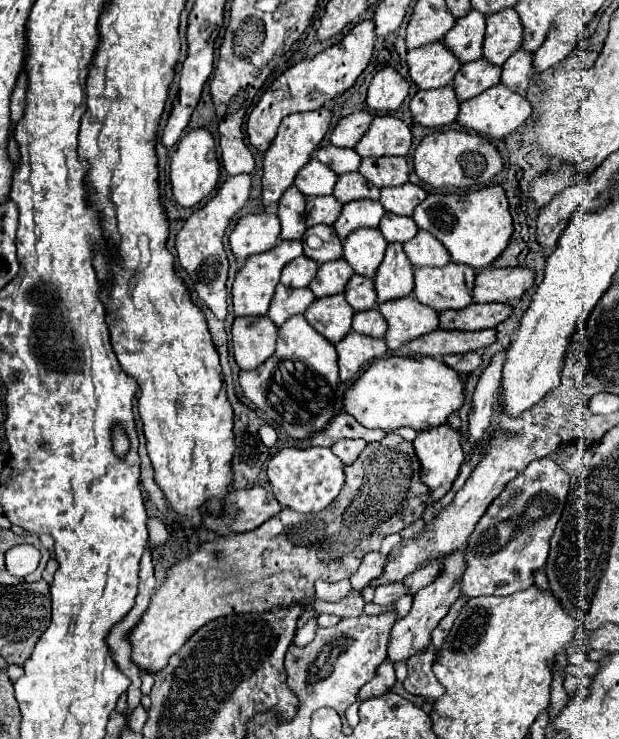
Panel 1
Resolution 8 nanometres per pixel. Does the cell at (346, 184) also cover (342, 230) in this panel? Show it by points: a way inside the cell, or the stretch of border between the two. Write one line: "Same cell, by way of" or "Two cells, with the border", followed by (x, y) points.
Two cells, with the border (343, 205), (346, 205), (347, 203), (353, 201), (367, 199), (373, 201), (379, 200)

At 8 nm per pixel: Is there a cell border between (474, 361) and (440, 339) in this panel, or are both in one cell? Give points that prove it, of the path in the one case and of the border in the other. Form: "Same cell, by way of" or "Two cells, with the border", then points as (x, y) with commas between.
Two cells, with the border (442, 359), (445, 355), (465, 354), (479, 351)

